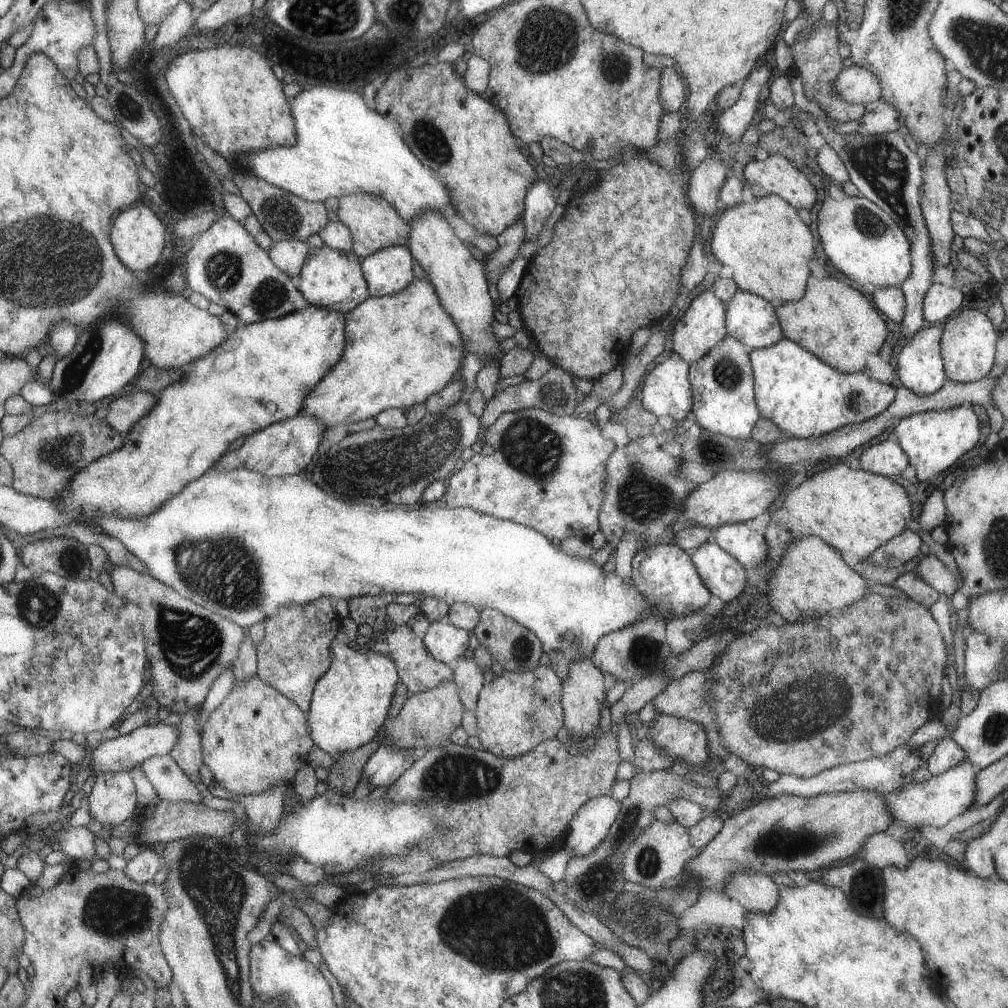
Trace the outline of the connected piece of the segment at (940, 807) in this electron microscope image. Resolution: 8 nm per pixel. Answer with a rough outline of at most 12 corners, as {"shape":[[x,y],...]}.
{"shape":[[965,758],[885,793],[891,824],[943,826],[972,803],[978,768]]}

